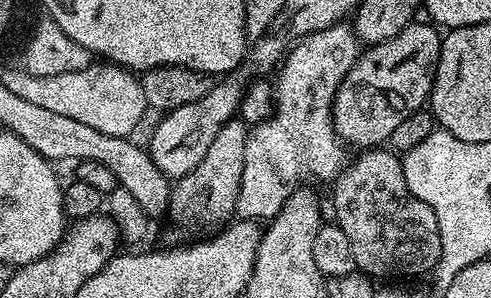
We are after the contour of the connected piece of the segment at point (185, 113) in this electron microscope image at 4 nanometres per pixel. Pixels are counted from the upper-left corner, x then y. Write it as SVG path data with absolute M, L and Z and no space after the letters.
M231 74L220 79L223 80L220 84L219 81L212 83L205 98L197 98L197 102L189 102L189 106L181 106L166 113L160 119L163 121L152 130L149 151L155 165L167 177L178 178L189 174L189 170L193 170L193 166L197 166L197 162L205 158L213 138L217 138L217 130L221 130L225 122L236 119L245 91L244 81L239 81L237 77L238 75Z

